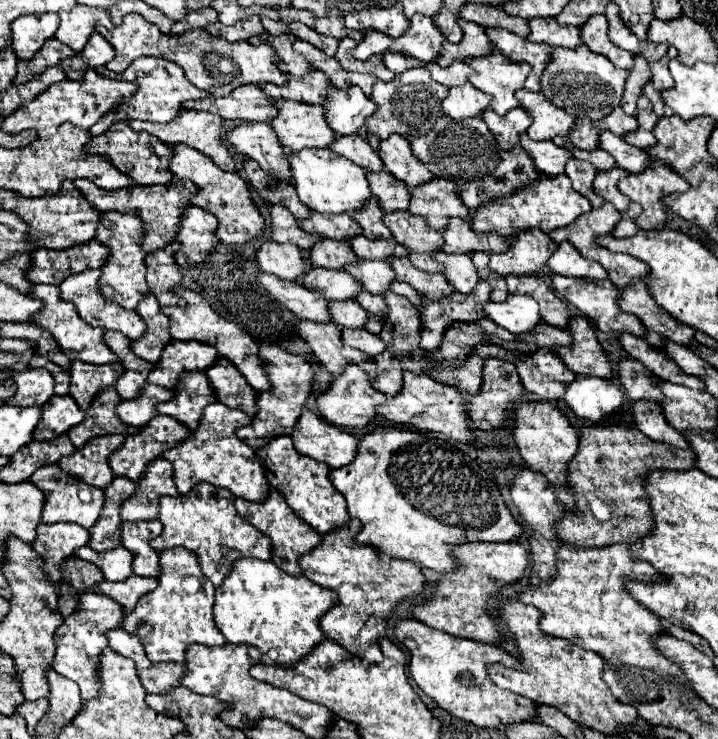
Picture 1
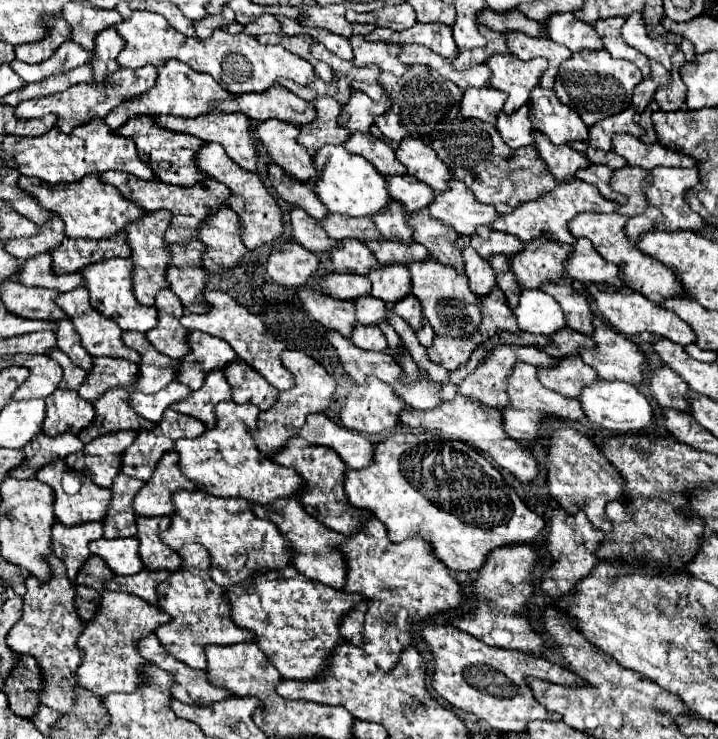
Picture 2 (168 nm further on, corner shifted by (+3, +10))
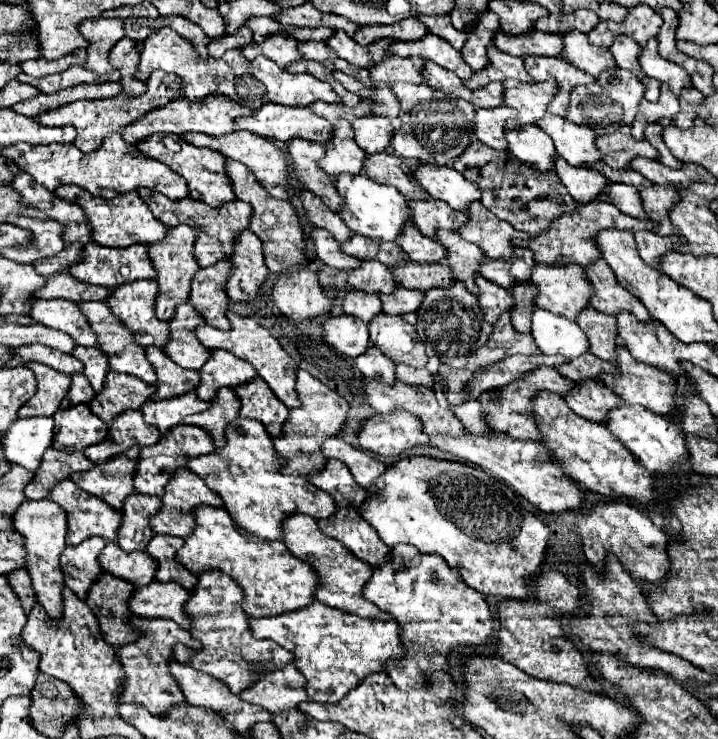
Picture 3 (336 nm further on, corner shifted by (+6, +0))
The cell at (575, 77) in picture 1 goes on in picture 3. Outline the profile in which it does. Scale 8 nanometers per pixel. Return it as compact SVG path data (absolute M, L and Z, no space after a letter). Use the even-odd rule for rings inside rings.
M608 68L608 72L604 72L604 76L600 76L600 80L596 80L594 84L574 88L568 106L568 120L592 128L598 136L612 134L616 128L630 126L634 122L642 98L644 98L644 84L640 84L640 80L632 76L632 72L622 68Z

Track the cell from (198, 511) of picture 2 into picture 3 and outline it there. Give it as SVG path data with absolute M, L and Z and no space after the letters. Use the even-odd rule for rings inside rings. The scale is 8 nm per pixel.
M202 506L196 510L196 530L190 538L186 538L178 560L194 574L204 570L220 570L236 580L246 592L244 610L252 618L266 618L304 608L314 600L314 590L320 584L316 570L308 562L296 558L286 544L276 544L272 540L252 538L248 532L238 532L224 508Z

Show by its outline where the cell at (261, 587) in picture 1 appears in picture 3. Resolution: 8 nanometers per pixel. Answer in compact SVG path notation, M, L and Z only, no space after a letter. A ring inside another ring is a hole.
M314 600L308 608L300 608L296 612L272 616L272 618L250 618L250 628L256 638L270 638L294 654L296 668L300 668L300 672L308 680L310 700L320 702L320 704L338 704L338 700L344 698L352 688L356 688L366 676L370 676L372 672L382 672L386 666L386 660L390 658L398 660L406 654L402 640L400 640L402 630L396 622L360 618L360 616L342 612L338 608L326 606L318 600Z

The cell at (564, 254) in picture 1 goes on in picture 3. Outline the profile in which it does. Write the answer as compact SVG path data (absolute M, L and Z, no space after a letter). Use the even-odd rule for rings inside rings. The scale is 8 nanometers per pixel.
M598 260L596 264L592 264L592 268L586 268L586 272L592 284L596 286L596 296L592 298L592 304L590 304L592 308L596 308L602 314L612 314L612 316L626 310L644 324L652 322L652 316L648 314L646 306L616 280L606 260Z

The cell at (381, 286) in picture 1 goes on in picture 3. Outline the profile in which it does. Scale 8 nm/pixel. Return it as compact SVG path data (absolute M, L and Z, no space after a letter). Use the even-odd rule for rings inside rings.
M398 288L392 296L380 296L380 300L384 304L386 314L402 316L408 312L418 312L418 308L422 306L422 300L424 300L424 292Z

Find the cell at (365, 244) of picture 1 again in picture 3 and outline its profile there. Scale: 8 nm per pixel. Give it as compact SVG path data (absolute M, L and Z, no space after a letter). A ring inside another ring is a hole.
M408 262L400 268L392 268L396 282L404 288L432 290L432 288L450 288L454 284L454 274L448 264L416 264Z

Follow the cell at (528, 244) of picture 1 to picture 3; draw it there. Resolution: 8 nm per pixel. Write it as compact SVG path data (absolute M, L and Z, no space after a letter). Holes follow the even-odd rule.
M538 264L532 272L532 284L540 288L536 306L568 320L576 320L596 294L584 268L578 264L566 264L564 268Z

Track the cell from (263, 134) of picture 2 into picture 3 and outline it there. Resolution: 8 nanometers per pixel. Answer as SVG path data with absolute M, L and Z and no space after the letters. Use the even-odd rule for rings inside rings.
M290 140L288 154L304 186L310 192L314 192L318 198L322 198L328 204L328 208L340 212L342 200L336 190L334 176L328 176L318 164L320 158L324 158L326 148L322 144L312 144L308 140Z

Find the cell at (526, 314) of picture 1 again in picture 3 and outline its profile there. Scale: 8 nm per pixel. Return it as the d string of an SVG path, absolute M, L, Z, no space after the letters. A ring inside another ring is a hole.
M534 308L532 336L544 354L560 354L574 360L590 352L590 342L576 322L552 316L542 308Z

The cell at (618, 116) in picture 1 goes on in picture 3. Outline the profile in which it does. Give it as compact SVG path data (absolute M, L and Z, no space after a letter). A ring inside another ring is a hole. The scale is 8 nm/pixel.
M618 130L616 134L604 134L596 138L596 144L600 150L604 150L604 162L608 164L626 164L626 168L630 168L632 160L638 156L650 158L650 160L658 160L660 154L646 142L646 140L636 140L632 134L628 134L626 130Z

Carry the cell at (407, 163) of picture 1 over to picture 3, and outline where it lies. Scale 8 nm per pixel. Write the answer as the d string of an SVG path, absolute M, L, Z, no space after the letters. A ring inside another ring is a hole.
M432 164L418 166L416 180L432 198L446 202L460 212L466 212L472 202L480 200L480 188L448 166L442 168L436 168Z

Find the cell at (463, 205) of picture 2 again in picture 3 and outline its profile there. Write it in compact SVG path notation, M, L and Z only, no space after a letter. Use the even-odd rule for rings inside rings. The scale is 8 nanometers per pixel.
M482 202L472 204L466 214L470 216L472 224L468 224L468 228L460 232L460 236L464 236L464 240L468 242L480 244L480 248L484 248L484 252L488 252L492 260L508 260L514 254L512 240L524 238L522 232L516 232L508 222L486 210Z

